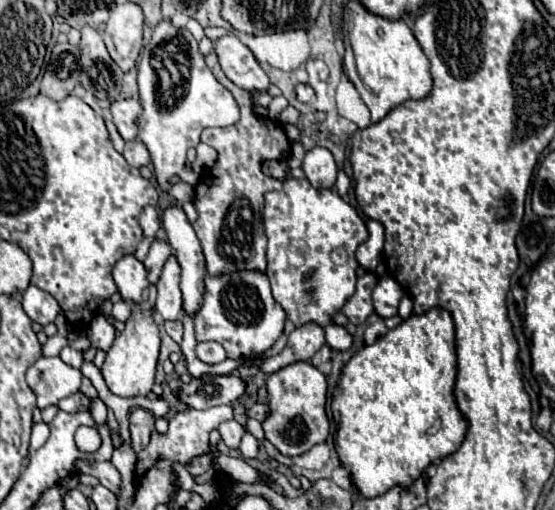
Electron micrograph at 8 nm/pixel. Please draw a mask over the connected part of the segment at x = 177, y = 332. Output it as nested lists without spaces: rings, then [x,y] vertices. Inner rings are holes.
[[[176,320],[176,322],[164,322],[164,328],[168,332],[168,336],[174,340],[174,342],[182,342],[182,322]]]

